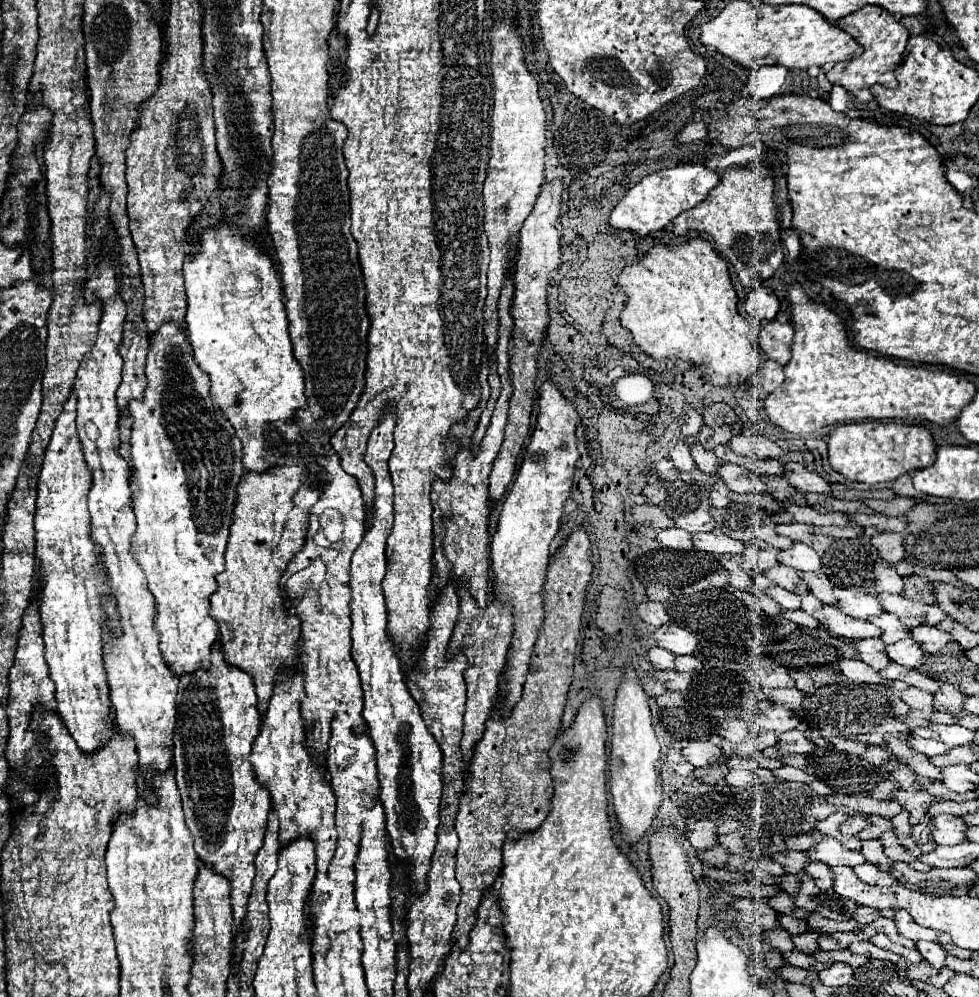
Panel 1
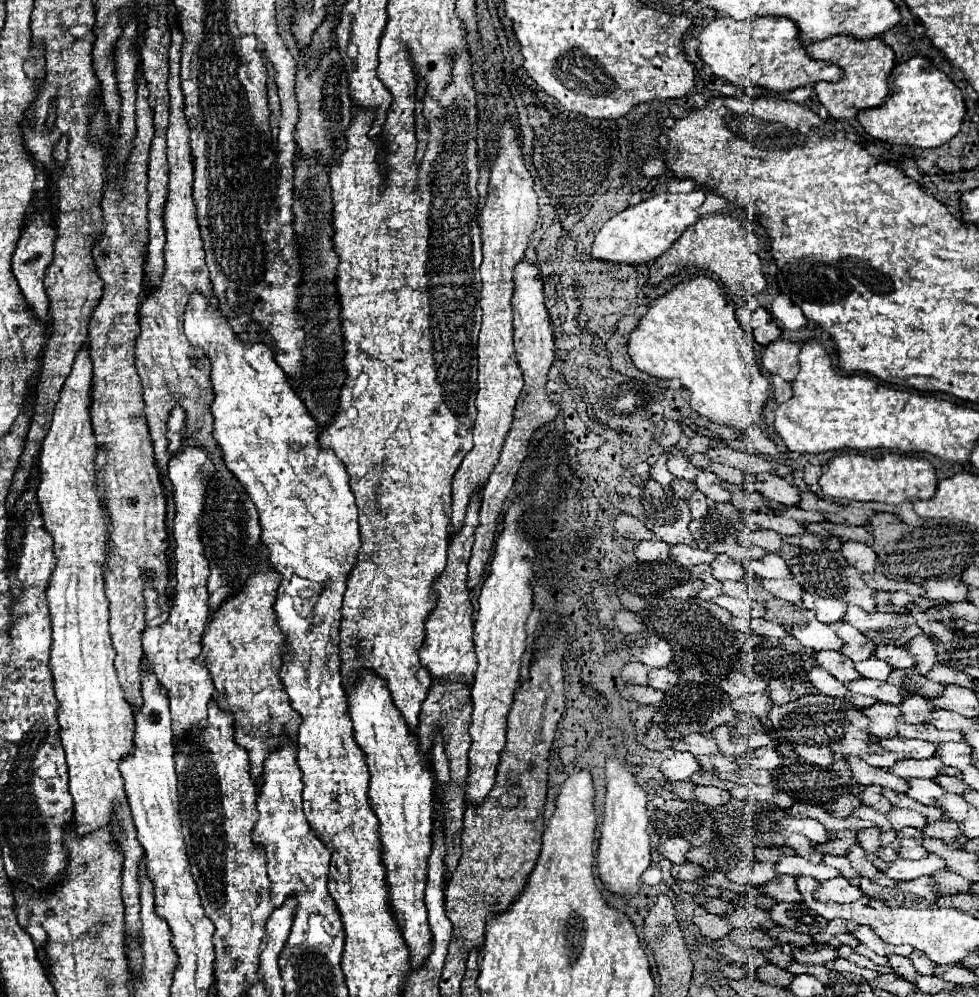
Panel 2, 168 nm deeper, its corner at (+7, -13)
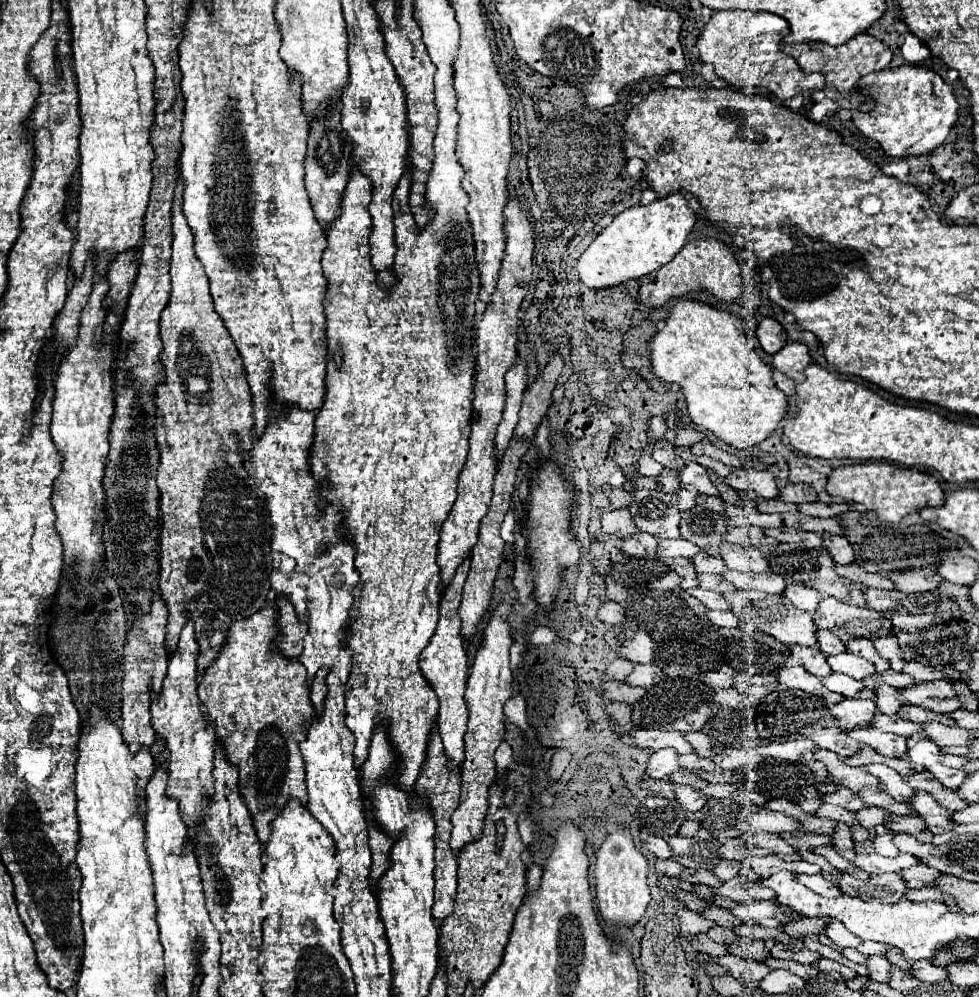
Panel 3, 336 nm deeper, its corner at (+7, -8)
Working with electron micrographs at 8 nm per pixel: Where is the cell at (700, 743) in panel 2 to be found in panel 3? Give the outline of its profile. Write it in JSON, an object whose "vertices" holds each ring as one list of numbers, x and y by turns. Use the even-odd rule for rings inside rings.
{"vertices":[[658,729,630,731,630,737,634,737,634,741,636,741,634,745,642,747,642,749,656,751,656,749,662,749,662,747,672,747,678,755,692,751,690,743,678,731,658,731]]}

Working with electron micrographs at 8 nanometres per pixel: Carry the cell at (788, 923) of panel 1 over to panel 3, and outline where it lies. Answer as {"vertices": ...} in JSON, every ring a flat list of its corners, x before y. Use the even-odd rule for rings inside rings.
{"vertices":[[712,927,706,935,708,935,712,941,720,943,720,945,730,945,732,941,738,939,738,935,736,935,732,929,726,929,726,927]]}

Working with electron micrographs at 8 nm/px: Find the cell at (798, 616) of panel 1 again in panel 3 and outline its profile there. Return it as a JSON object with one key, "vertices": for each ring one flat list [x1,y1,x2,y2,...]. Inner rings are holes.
{"vertices":[[708,611,708,619,716,627,736,627,738,625,738,617,734,617,730,611]]}

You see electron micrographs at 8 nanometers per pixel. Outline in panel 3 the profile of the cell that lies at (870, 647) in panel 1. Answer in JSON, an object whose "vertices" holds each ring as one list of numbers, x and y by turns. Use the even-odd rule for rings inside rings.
{"vertices":[[792,645,790,647,792,657,798,659,798,663,812,675,824,679,826,675,830,675,830,669,826,667,826,657,822,655,822,651,818,651,818,647,800,647,800,645]]}

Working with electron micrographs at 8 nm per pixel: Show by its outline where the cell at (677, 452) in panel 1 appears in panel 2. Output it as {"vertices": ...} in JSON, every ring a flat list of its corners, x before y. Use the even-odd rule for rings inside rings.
{"vertices":[[660,458,658,464,654,464,650,472,652,472,652,478,658,480,660,484,666,484,666,482,672,482,672,480,674,480,674,476,672,476,672,474,668,472,668,468,666,468,666,458]]}

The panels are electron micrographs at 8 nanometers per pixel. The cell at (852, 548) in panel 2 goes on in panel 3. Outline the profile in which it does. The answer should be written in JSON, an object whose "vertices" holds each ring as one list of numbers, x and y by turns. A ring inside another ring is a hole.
{"vertices":[[824,533,822,535,822,547,830,553,832,561,836,565,848,565,854,561,854,551,852,551,852,545,848,543,846,537,842,535,830,535,830,533]]}

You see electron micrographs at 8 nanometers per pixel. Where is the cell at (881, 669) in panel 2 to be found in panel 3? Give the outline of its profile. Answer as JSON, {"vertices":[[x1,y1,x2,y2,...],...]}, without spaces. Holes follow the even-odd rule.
{"vertices":[[838,653,838,655,828,657,826,661,834,673,844,673,858,681,864,679,866,675,876,673,874,665,870,665,866,659,860,659,858,655,852,655,852,653]]}

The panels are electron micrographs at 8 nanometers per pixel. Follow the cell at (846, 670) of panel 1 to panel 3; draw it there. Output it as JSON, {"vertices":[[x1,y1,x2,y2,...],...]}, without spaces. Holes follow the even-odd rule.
{"vertices":[[786,665,776,675,778,675,778,683,792,687,792,689,802,689,802,691,812,693,812,695,816,695,824,689,818,677,810,675,806,669,796,667,796,665]]}

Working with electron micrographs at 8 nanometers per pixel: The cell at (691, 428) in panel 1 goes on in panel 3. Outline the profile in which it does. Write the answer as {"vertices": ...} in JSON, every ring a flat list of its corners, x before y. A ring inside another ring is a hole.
{"vertices":[[652,417,648,423,648,437,650,439,662,439,666,433,666,419,664,417]]}

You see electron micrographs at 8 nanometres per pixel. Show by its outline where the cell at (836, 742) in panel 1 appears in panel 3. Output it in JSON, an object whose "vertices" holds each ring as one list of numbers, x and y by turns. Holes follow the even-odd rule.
{"vertices":[[810,739,789,740,786,742,773,741,766,746,757,747,757,751,764,759,773,758,778,761,796,762,800,755,812,751,814,746,814,742]]}

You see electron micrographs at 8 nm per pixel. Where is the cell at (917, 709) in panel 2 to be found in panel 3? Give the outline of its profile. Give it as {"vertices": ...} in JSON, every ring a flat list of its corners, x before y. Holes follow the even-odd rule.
{"vertices":[[882,683,874,689,874,693,876,693,876,705,878,705,880,713,884,713,884,715,896,715,898,713,898,707,900,707,898,689]]}

